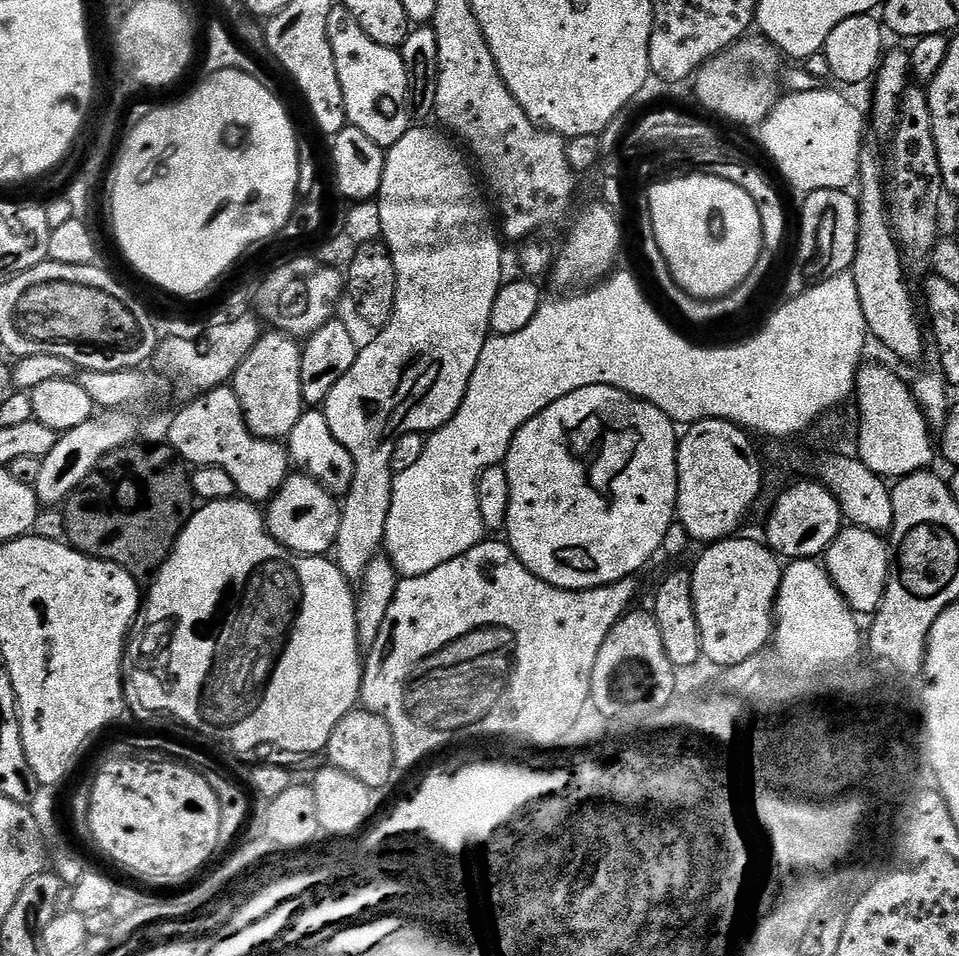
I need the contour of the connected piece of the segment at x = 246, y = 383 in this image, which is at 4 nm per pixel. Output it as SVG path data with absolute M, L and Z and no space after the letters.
M265 331L231 378L230 386L238 394L249 430L263 440L283 441L306 410L302 398L301 351L301 345L287 331Z

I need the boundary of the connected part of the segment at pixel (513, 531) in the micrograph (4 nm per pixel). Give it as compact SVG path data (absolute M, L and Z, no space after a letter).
M586 386L582 390L574 390L574 394L566 394L566 398L558 398L558 402L546 406L546 410L530 418L530 422L526 422L526 426L522 426L518 434L514 434L510 450L502 462L504 473L510 482L510 506L503 531L508 532L506 542L512 548L513 554L522 562L522 566L526 566L526 570L530 570L550 586L565 588L568 592L581 592L587 588L606 586L635 577L635 572L642 571L647 566L648 559L663 549L666 530L670 530L670 526L676 520L677 447L678 428L674 421L647 400L637 400L628 392L610 386Z

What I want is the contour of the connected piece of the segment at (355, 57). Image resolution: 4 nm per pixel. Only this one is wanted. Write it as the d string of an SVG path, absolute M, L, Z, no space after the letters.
M334 6L330 10L328 37L330 50L334 50L338 82L342 82L348 124L362 130L362 134L366 134L366 138L379 148L393 148L414 120L407 110L407 72L399 51L378 46L378 42L372 41L342 6Z

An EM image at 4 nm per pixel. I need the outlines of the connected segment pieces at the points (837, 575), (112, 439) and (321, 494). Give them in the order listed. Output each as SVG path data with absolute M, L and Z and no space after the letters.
M851 526L841 527L840 533L830 542L822 557L832 585L844 595L846 602L857 614L875 614L880 609L884 591L888 585L888 561L890 548L883 535Z
M104 410L82 422L82 426L74 426L74 430L63 433L57 439L54 450L50 450L50 454L40 461L38 482L34 485L37 501L44 506L63 505L74 489L100 467L104 456L133 443L138 436L138 424L136 428L132 415L128 410Z
M303 474L289 475L288 479L266 504L268 533L279 544L300 556L322 556L336 546L340 525L340 504L317 480Z

